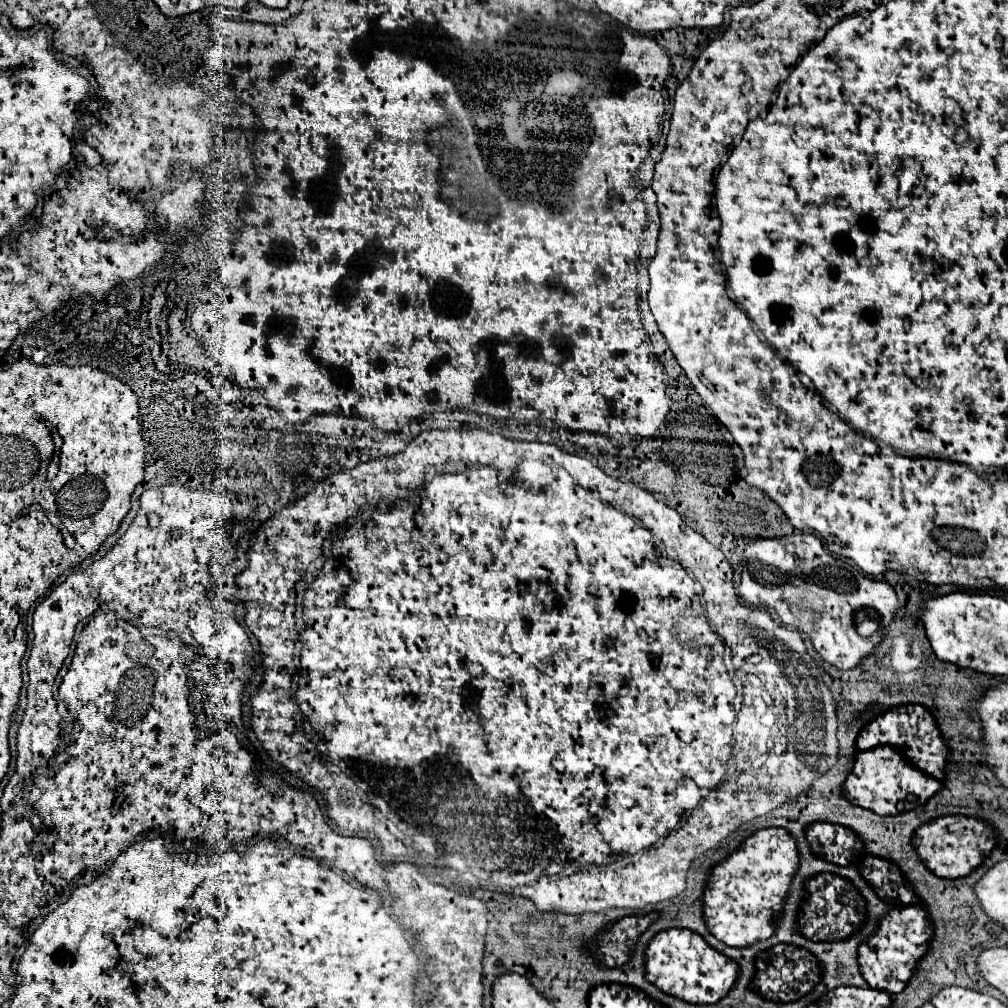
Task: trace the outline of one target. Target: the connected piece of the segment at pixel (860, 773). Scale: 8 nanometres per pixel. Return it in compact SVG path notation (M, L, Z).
M877 746L873 750L857 752L851 774L841 786L841 794L855 806L867 808L879 816L895 816L903 810L913 810L919 804L925 804L935 792L939 792L943 784L933 776L925 776L917 768L913 768L895 748Z

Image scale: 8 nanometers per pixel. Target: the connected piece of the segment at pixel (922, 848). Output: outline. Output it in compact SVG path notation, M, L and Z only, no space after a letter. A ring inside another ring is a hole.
M943 816L921 824L913 834L913 846L919 860L939 878L963 878L975 870L993 850L995 838L989 824L967 816Z

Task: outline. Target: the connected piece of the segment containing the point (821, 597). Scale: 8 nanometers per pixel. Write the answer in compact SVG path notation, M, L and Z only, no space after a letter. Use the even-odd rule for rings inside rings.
M791 534L781 538L761 538L749 544L743 554L743 572L739 590L749 604L767 606L773 610L785 626L803 630L819 656L839 670L849 670L857 666L873 648L883 640L881 628L889 626L897 610L895 590L885 580L873 580L863 574L851 560L835 558L825 548L823 542L813 534Z

